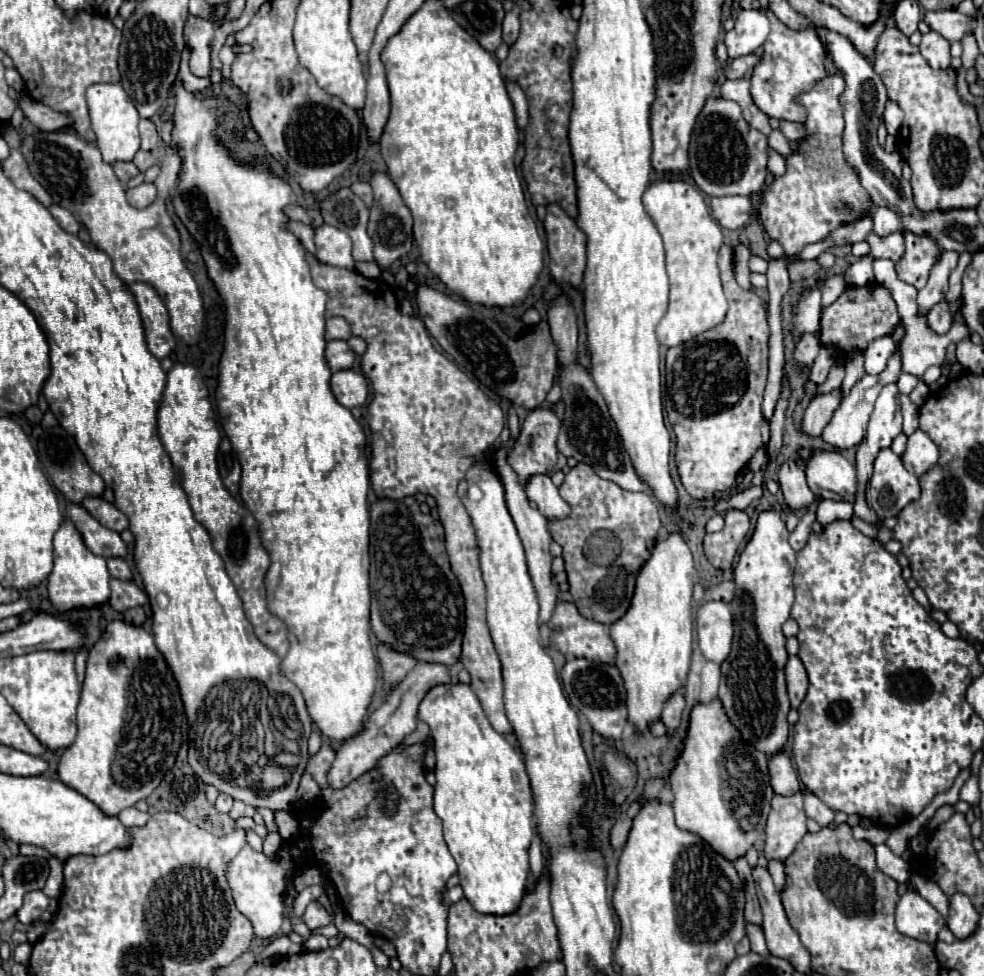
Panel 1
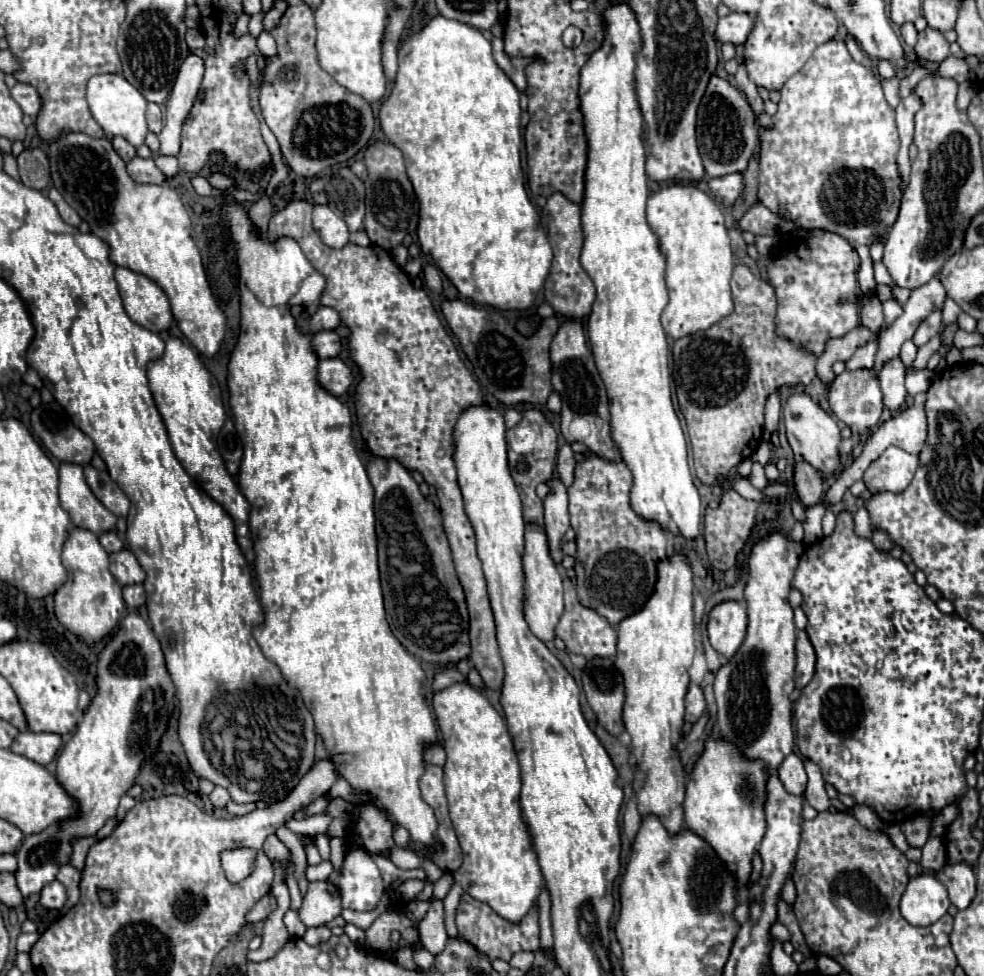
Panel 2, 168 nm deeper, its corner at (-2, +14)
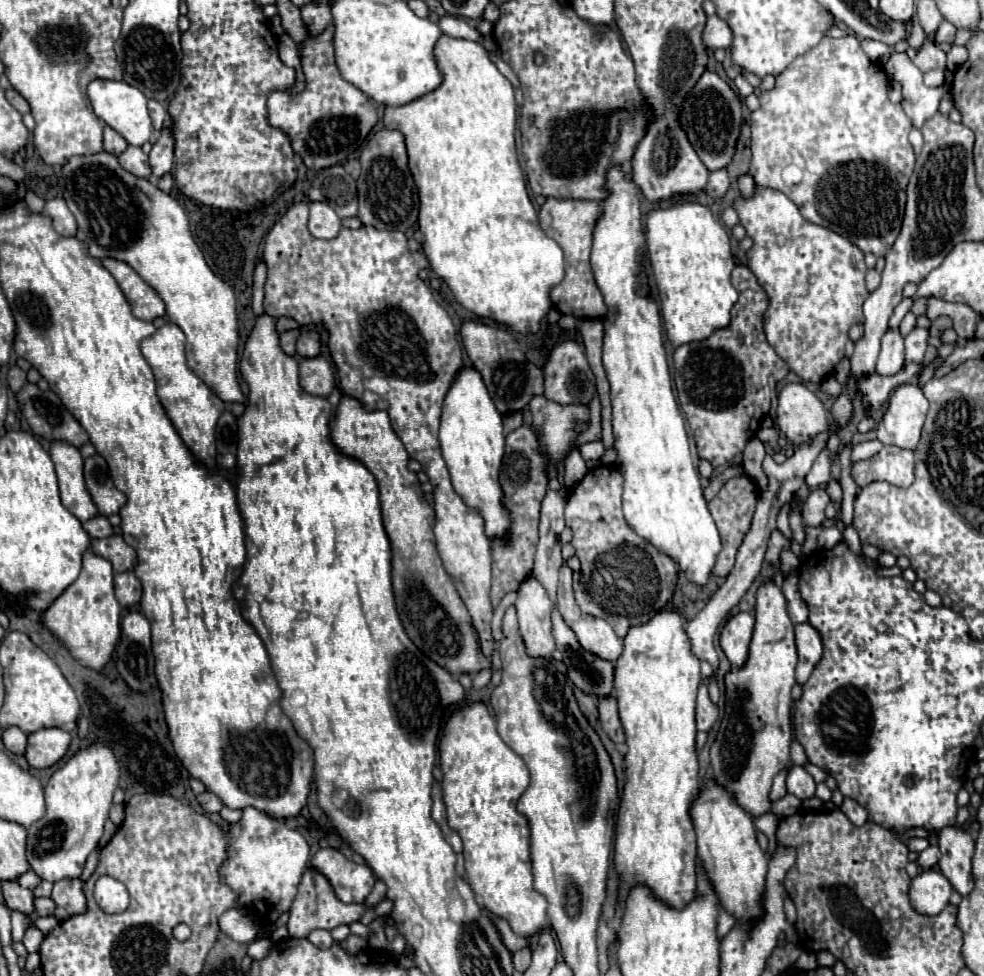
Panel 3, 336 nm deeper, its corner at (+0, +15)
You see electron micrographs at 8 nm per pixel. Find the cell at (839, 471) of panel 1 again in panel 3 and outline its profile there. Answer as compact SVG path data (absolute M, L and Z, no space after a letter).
M793 382L779 392L775 422L793 444L803 444L827 430L829 414L815 392Z

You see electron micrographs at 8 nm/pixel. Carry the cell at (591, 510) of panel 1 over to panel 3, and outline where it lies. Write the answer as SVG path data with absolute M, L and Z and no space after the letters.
M595 468L591 470L571 492L565 506L565 524L573 530L573 548L577 558L581 560L581 582L575 590L577 606L591 616L607 620L619 638L625 638L631 626L649 622L661 608L671 604L675 584L677 584L677 564L661 554L647 540L637 536L625 522L621 512L621 490L623 478L617 470Z

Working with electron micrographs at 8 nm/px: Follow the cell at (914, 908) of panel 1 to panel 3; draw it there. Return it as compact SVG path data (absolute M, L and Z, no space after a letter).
M937 868L925 870L911 880L911 906L919 914L939 914L949 904L951 890L951 882Z

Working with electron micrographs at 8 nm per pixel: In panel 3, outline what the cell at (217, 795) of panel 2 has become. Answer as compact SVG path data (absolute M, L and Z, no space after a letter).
M201 792L201 794L197 794L197 802L201 804L201 808L205 810L205 812L219 812L221 808L223 808L223 804L221 804L221 800L213 794L213 792Z

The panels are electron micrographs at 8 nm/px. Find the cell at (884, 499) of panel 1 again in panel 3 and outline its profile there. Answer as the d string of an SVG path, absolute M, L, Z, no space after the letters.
M883 446L883 450L867 460L853 462L851 476L857 486L867 486L875 480L883 480L901 488L909 488L915 480L913 476L913 450L903 450L897 446Z

